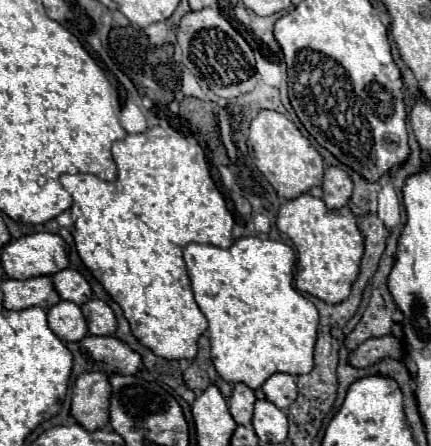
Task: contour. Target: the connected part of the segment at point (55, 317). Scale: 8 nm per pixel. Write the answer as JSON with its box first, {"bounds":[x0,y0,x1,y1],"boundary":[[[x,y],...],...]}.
{"bounds":[48,300,88,342],"boundary":[[[60,300],[48,310],[48,326],[52,328],[52,332],[56,332],[56,336],[66,342],[78,342],[88,334],[80,306],[66,300]]]}

